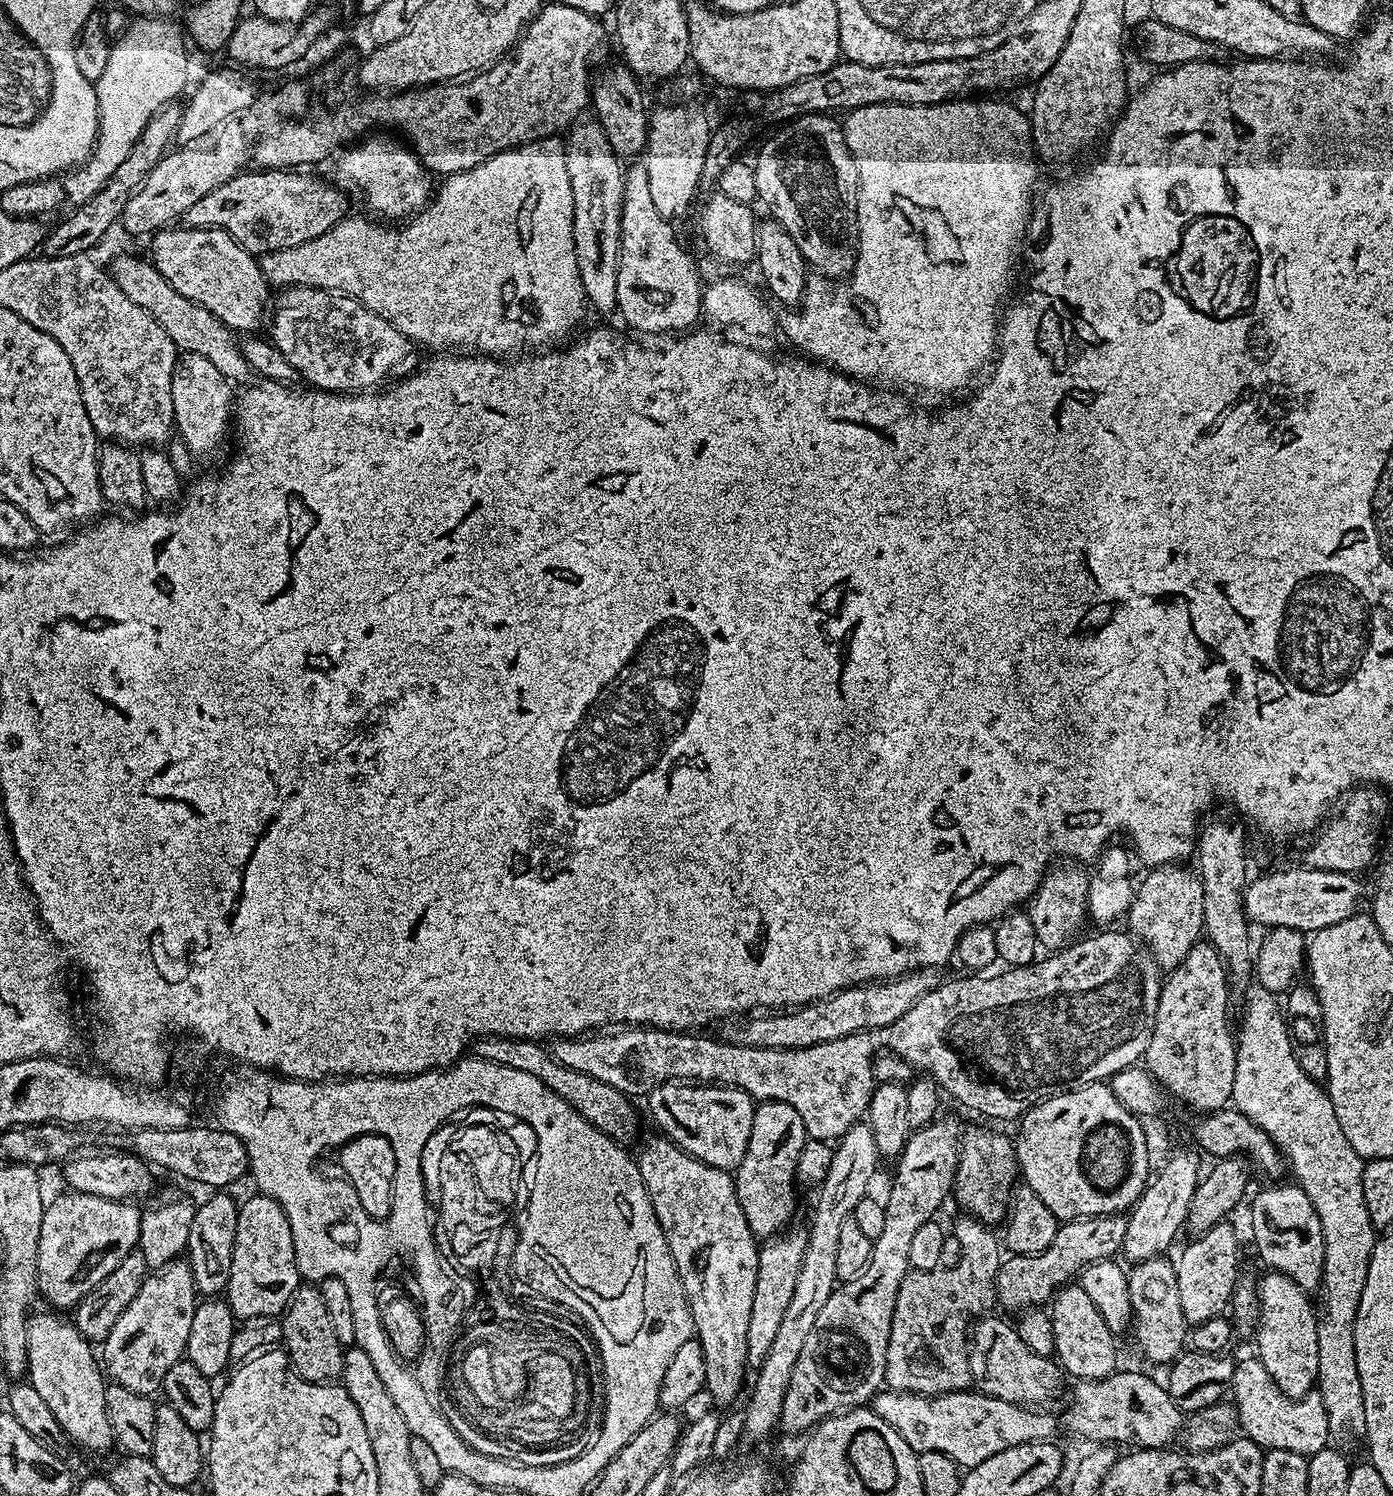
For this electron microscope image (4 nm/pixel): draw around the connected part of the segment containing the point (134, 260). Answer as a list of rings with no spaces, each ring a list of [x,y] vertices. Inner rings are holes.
[[[136,256],[113,258],[110,275],[118,290],[122,290],[122,294],[126,294],[130,302],[142,306],[142,310],[146,310],[146,314],[150,314],[150,318],[154,318],[154,322],[158,322],[162,330],[166,330],[169,345],[173,349],[180,348],[181,353],[202,354],[202,358],[207,358],[214,362],[214,366],[218,366],[224,379],[229,382],[247,381],[247,376],[250,376],[249,364],[242,356],[232,329],[226,327],[217,316],[210,314],[210,310],[198,306],[198,302],[182,298],[182,294],[178,294],[178,290],[174,290],[174,286],[170,286],[166,278],[162,278],[156,265],[144,260],[139,260]]]

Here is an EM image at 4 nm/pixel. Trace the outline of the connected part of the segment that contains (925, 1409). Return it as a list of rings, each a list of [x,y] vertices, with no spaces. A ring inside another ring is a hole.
[[[884,1390],[871,1401],[872,1411],[886,1421],[916,1453],[946,1454],[964,1470],[1010,1450],[1010,1446],[1035,1444],[1049,1439],[1056,1420],[1048,1412],[1032,1406],[1002,1402],[1002,1398],[986,1396],[979,1390],[947,1392],[941,1396],[923,1396],[917,1392]]]

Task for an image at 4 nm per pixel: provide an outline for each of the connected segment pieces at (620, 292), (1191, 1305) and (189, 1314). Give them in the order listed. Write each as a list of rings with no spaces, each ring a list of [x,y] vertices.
[[[632,162],[629,163],[632,165],[627,165],[626,171],[624,173],[624,193],[622,194],[622,218],[620,219],[620,257],[618,258],[618,286],[616,287],[616,312],[618,313],[618,316],[621,316],[622,319],[625,320],[626,323],[629,324],[630,327],[633,328],[636,332],[676,332],[672,334],[680,334],[683,333],[685,330],[691,329],[693,327],[692,324],[695,322],[696,319],[701,319],[702,316],[702,281],[700,279],[700,270],[698,267],[698,260],[697,257],[692,257],[690,253],[687,252],[686,249],[683,248],[682,245],[680,245],[680,240],[678,237],[676,237],[676,232],[673,227],[673,225],[662,215],[658,214],[657,207],[654,206],[652,195],[650,195],[650,189],[649,189],[649,179],[647,177],[647,166],[644,162]]]
[[[1228,1222],[1215,1224],[1210,1230],[1199,1233],[1181,1250],[1180,1260],[1175,1261],[1178,1299],[1182,1301],[1185,1325],[1210,1322],[1210,1318],[1223,1316],[1229,1311],[1232,1295],[1242,1276],[1240,1240],[1230,1225]]]
[[[177,1258],[161,1268],[149,1271],[138,1294],[134,1294],[134,1302],[130,1302],[130,1306],[122,1310],[122,1318],[114,1322],[114,1330],[110,1330],[110,1334],[102,1342],[102,1368],[107,1379],[134,1394],[151,1397],[154,1392],[159,1393],[164,1387],[166,1370],[170,1370],[170,1366],[174,1366],[174,1362],[185,1355],[184,1347],[190,1338],[190,1322],[194,1322],[197,1303],[198,1293],[187,1259]]]

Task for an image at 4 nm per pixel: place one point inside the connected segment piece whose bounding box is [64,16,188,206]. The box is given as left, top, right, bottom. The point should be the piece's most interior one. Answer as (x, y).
(148, 66)

